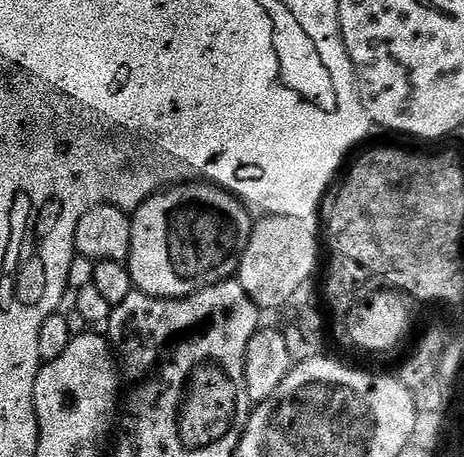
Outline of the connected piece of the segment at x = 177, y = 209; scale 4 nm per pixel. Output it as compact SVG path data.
M189 182L166 188L135 209L131 218L132 241L126 263L135 291L171 300L179 296L189 296L206 286L217 284L220 280L235 277L254 227L253 217L240 199L225 188L203 182Z

